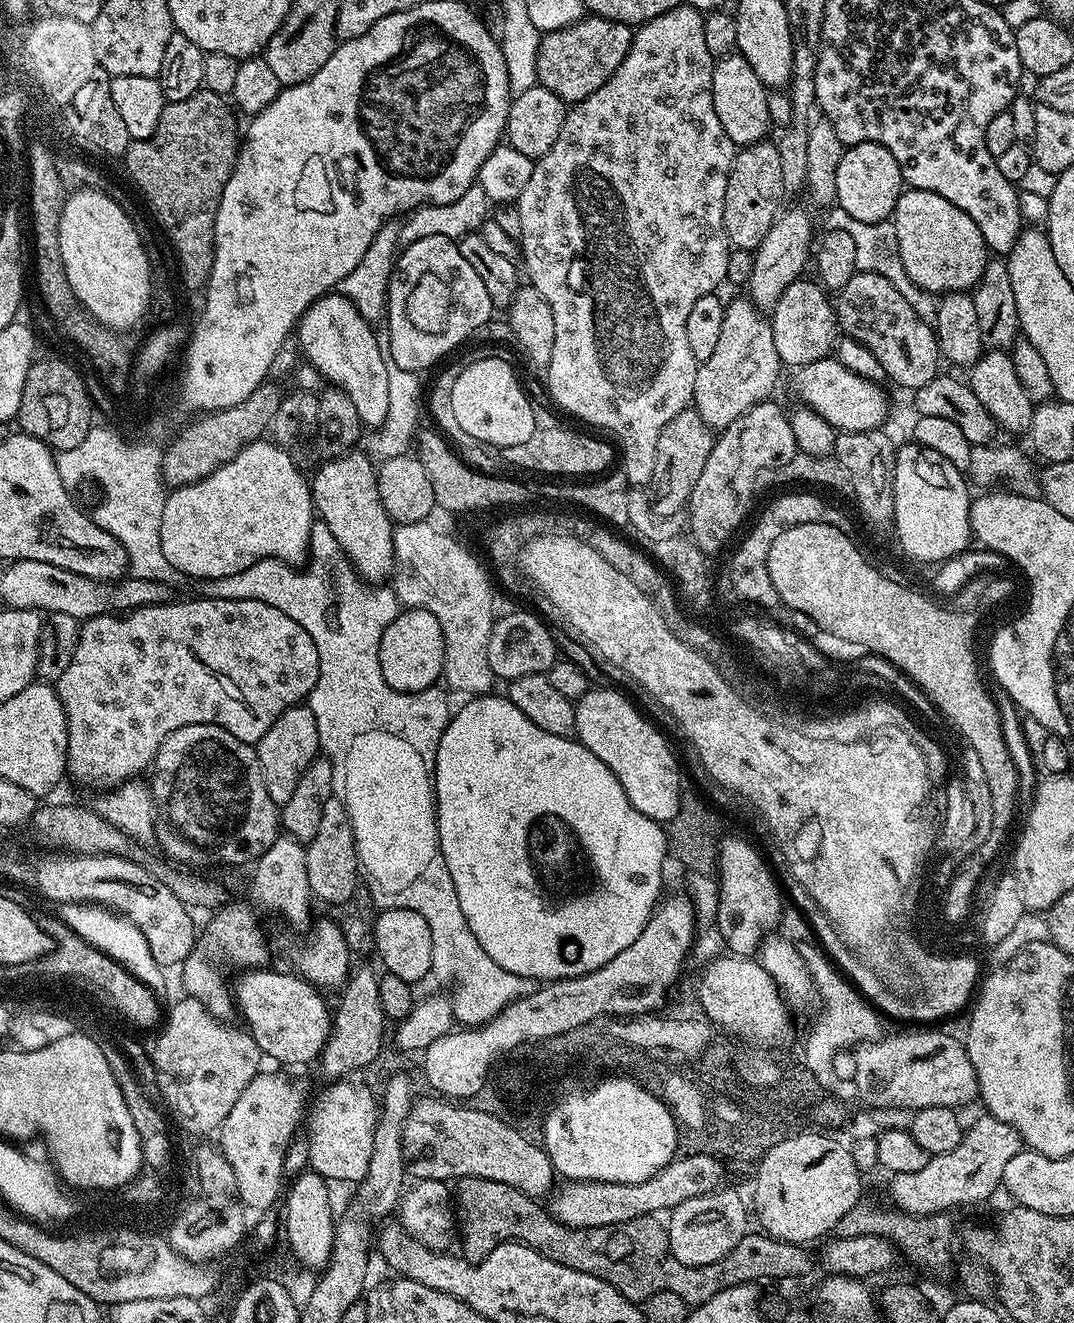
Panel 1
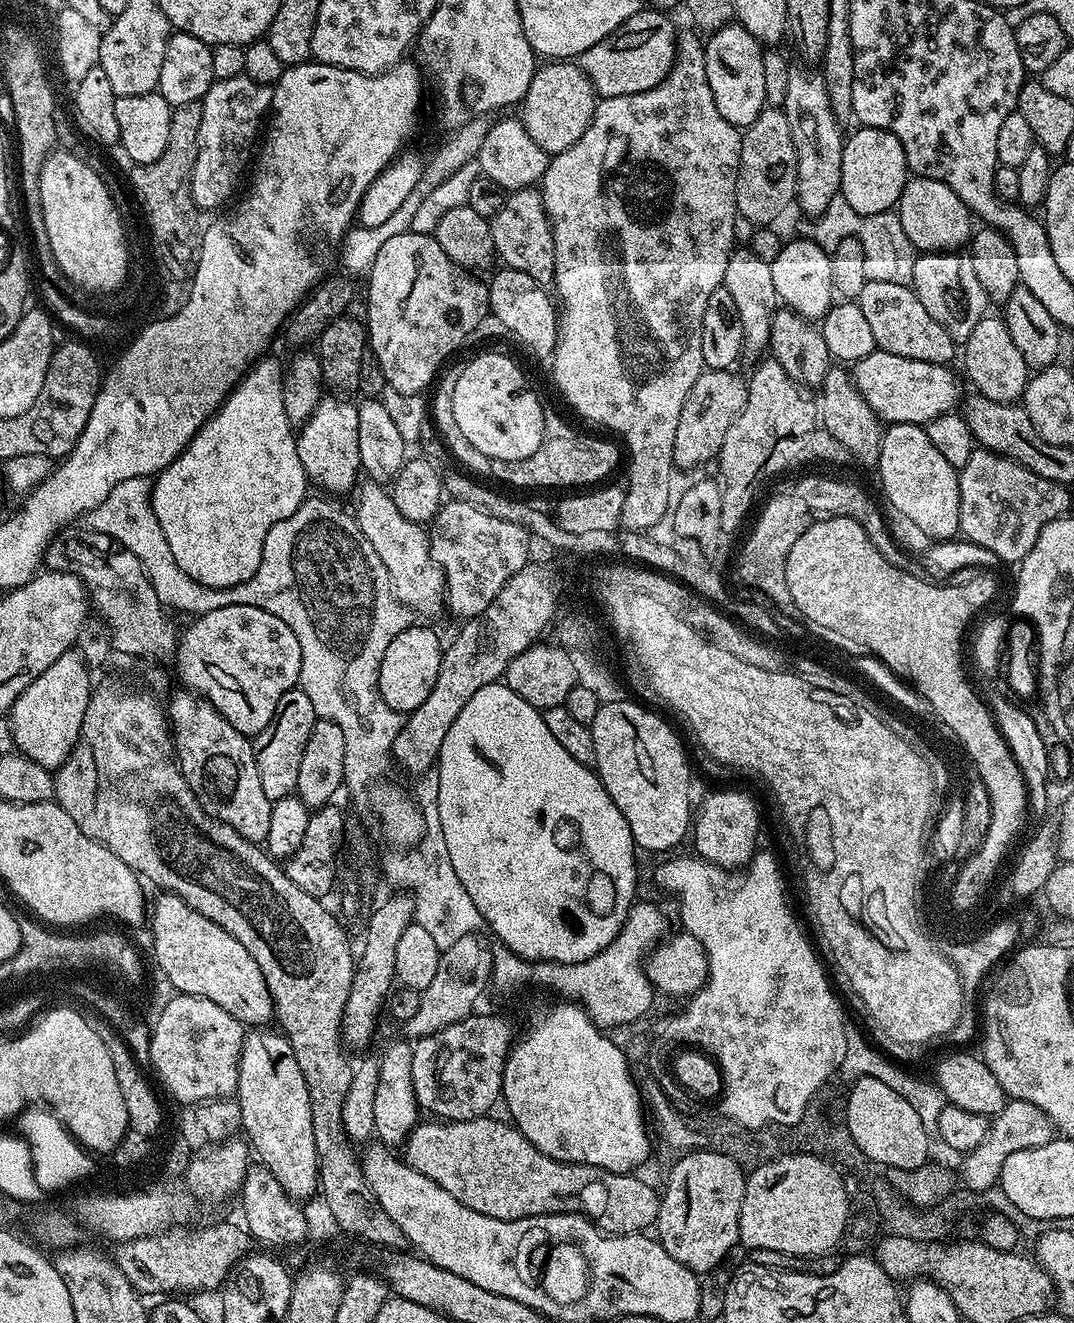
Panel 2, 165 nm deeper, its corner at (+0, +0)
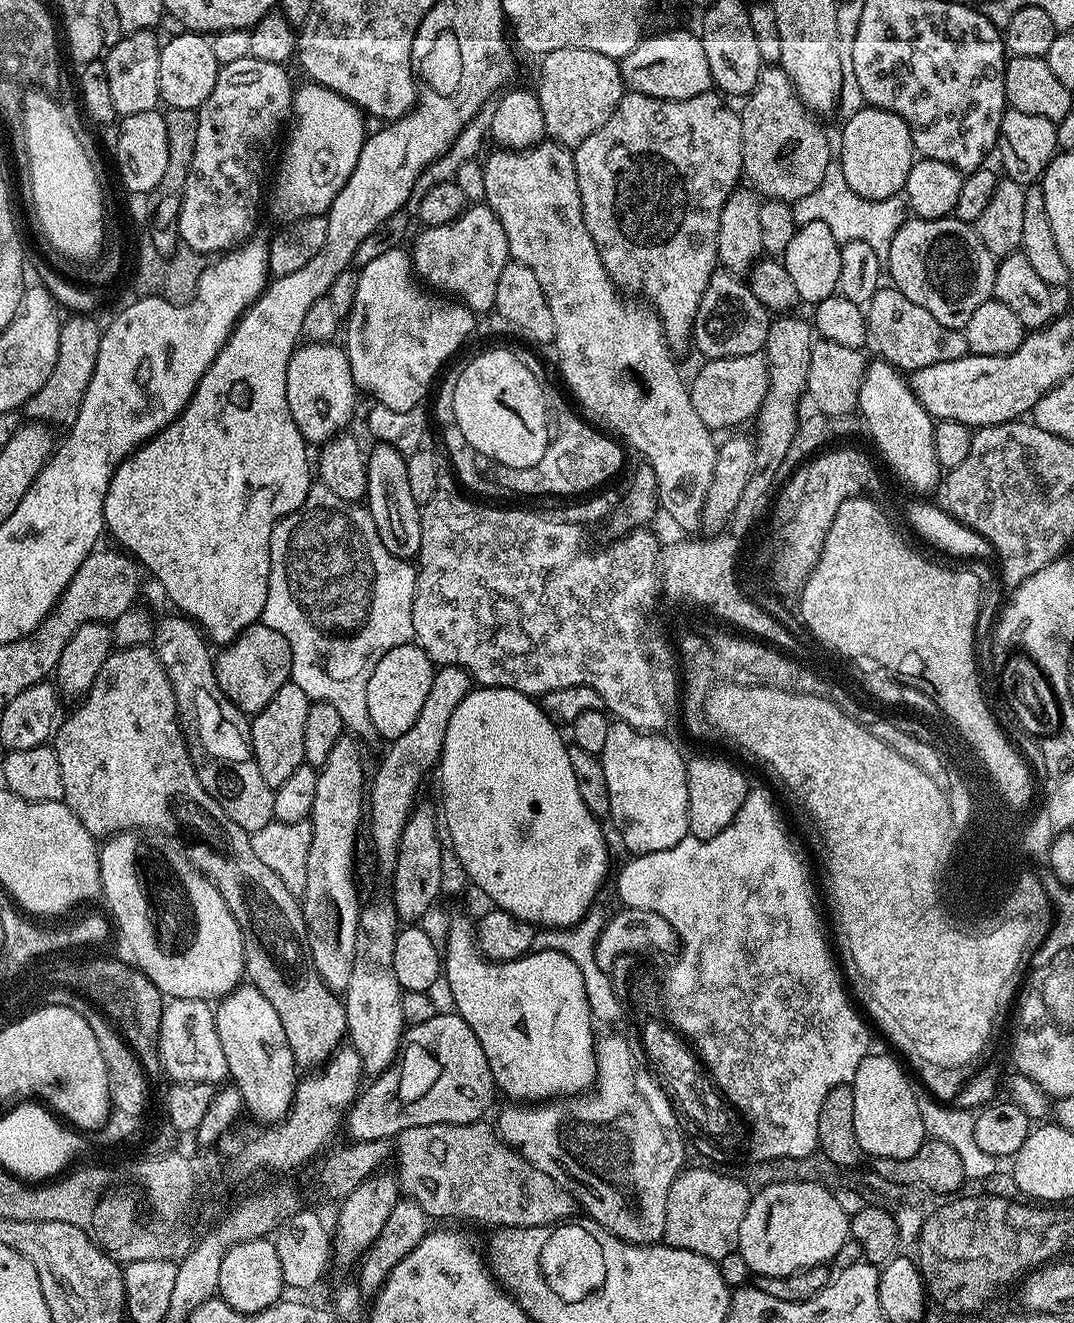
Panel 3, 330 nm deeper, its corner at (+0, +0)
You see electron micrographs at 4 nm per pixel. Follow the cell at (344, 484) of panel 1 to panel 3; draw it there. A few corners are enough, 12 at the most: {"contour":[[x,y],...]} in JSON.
{"contour":[[304,342],[286,370],[302,438],[349,427],[358,389],[339,343]]}

